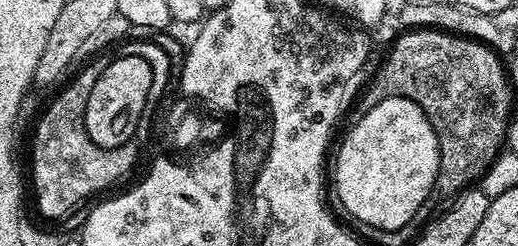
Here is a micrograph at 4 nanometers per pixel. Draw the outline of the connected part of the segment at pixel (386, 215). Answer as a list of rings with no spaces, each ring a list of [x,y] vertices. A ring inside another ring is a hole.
[[[403,97],[389,98],[374,109],[360,113],[356,119],[357,125],[350,130],[349,137],[337,152],[337,196],[358,225],[399,230],[399,226],[407,226],[407,222],[415,218],[415,210],[426,207],[425,199],[434,195],[440,166],[436,132],[424,110]]]

